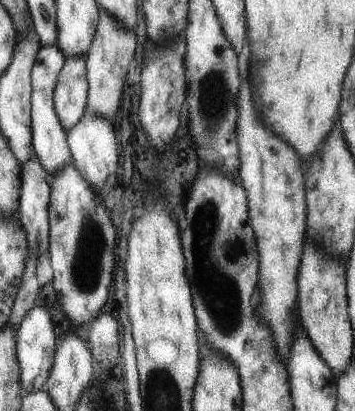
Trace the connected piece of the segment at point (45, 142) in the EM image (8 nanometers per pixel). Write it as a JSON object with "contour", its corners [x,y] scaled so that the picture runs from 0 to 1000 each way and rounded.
{"contour":[[[161,109],[118,112],[101,134],[96,163],[87,173],[87,285],[90,285],[90,358],[118,411],[130,416],[132,431],[163,426],[175,406],[206,394],[197,358],[192,358],[183,314],[169,304],[169,290],[158,280],[152,255],[155,212],[163,202],[163,187],[180,158],[183,144],[175,119]]]}

